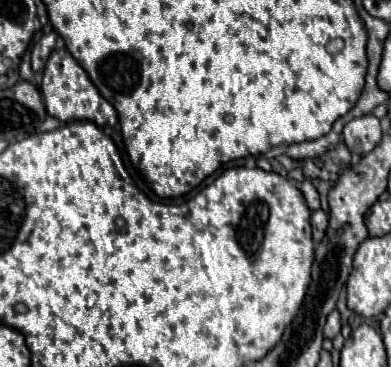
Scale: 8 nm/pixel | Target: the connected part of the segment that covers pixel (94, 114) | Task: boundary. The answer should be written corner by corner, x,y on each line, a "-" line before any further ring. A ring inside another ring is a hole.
55,48
51,52
51,56
45,64
45,70
43,70
41,90
43,90
43,100
47,106
47,112
51,116
59,118
61,122
91,120
97,126
105,126
105,124
113,126
117,122
115,108
105,98
101,98
99,90
93,86
93,82
85,74
85,70
79,66
79,62
65,48

